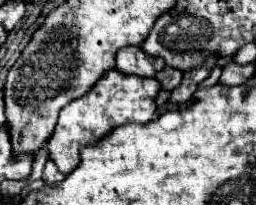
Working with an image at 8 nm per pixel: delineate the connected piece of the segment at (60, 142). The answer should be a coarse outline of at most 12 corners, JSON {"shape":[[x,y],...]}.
{"shape":[[106,72],[62,108],[48,152],[62,174],[82,146],[156,116],[156,78]]}

